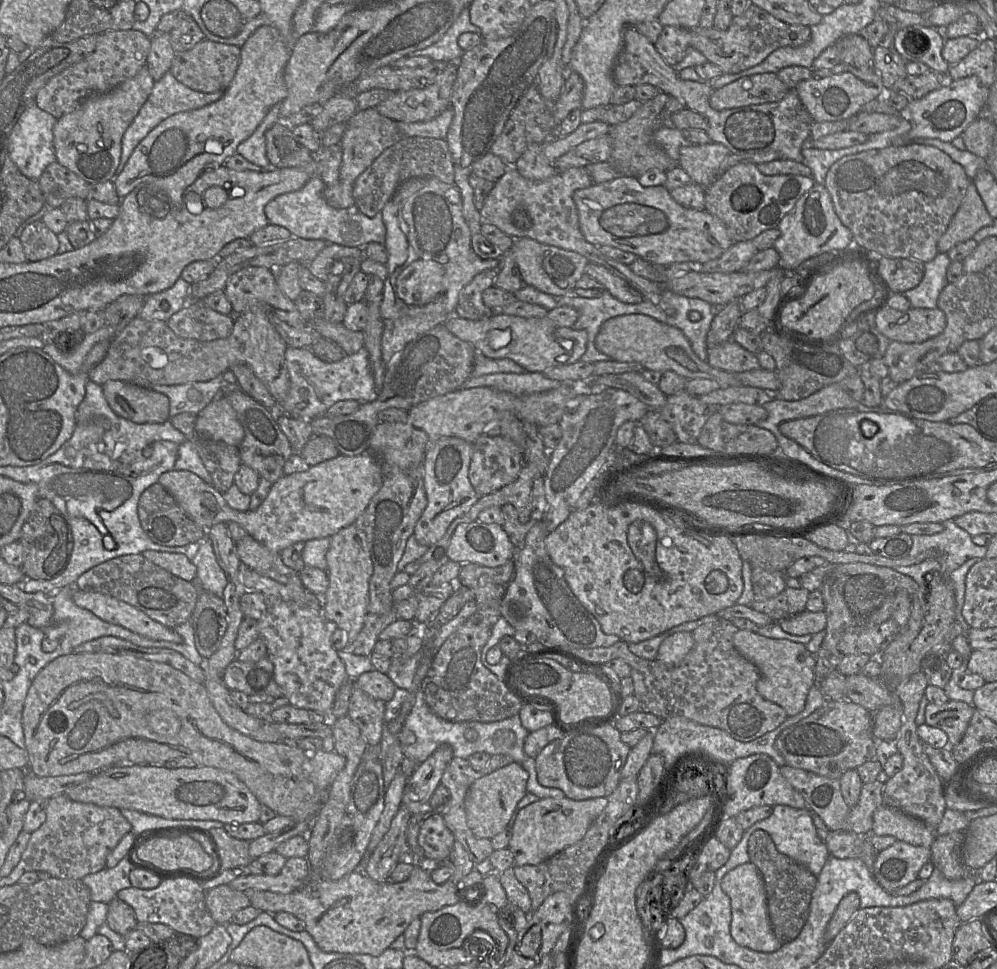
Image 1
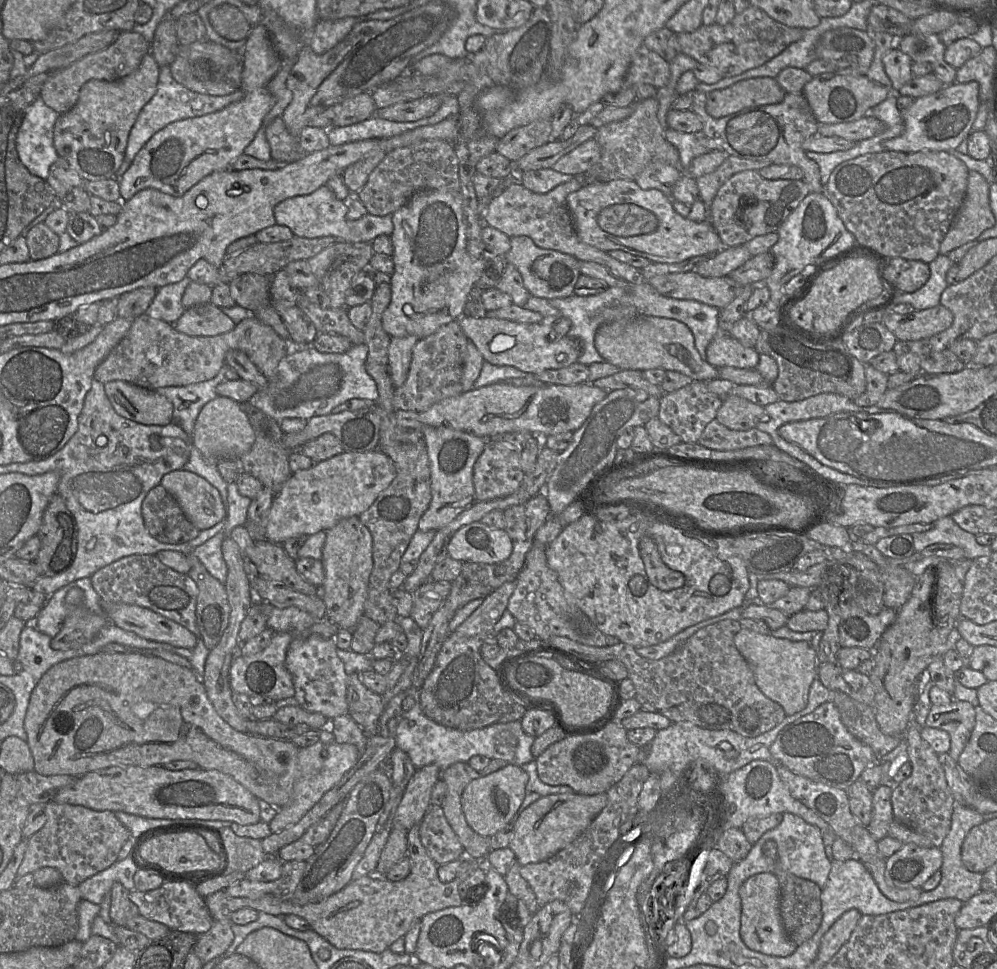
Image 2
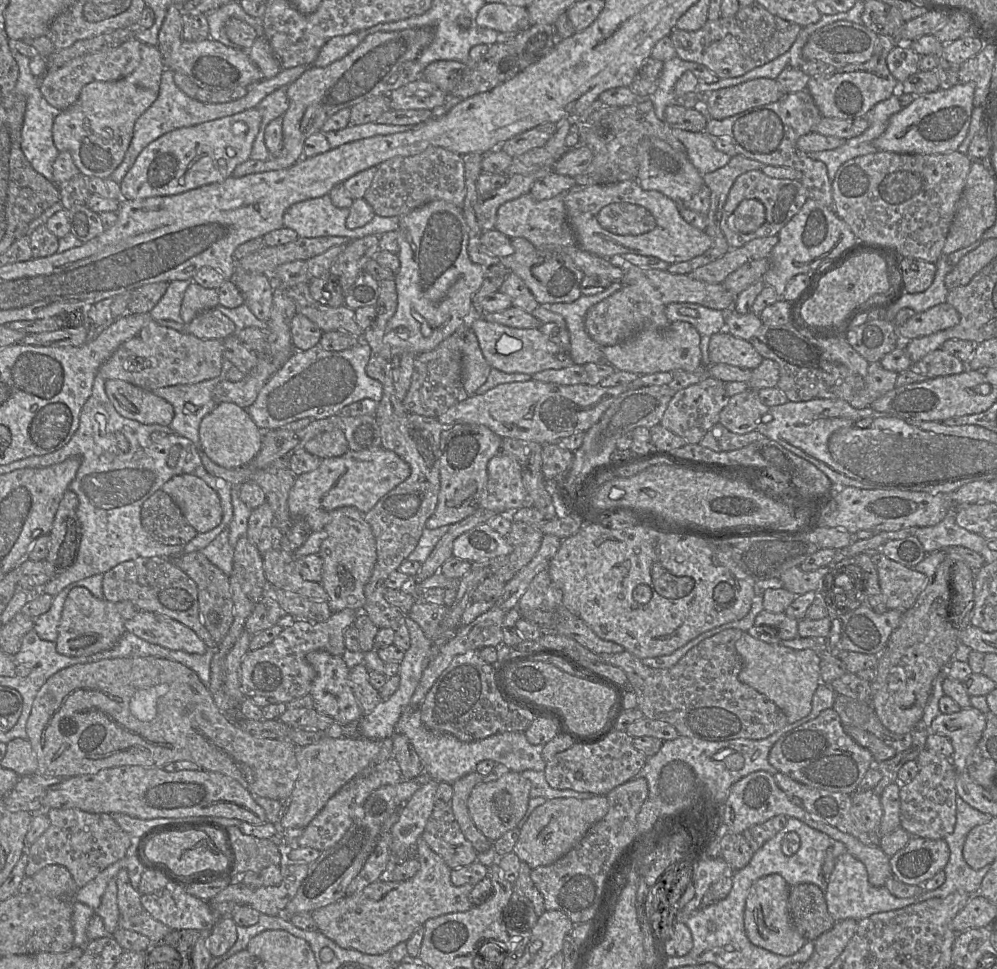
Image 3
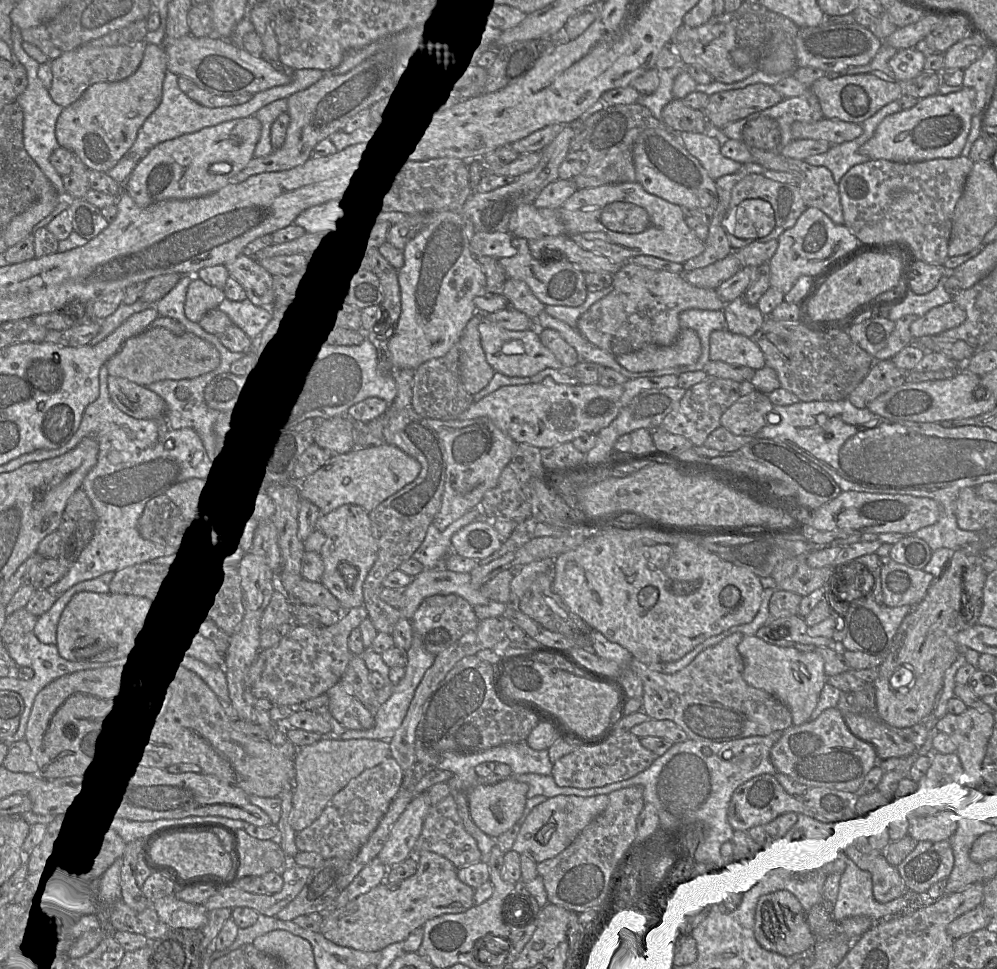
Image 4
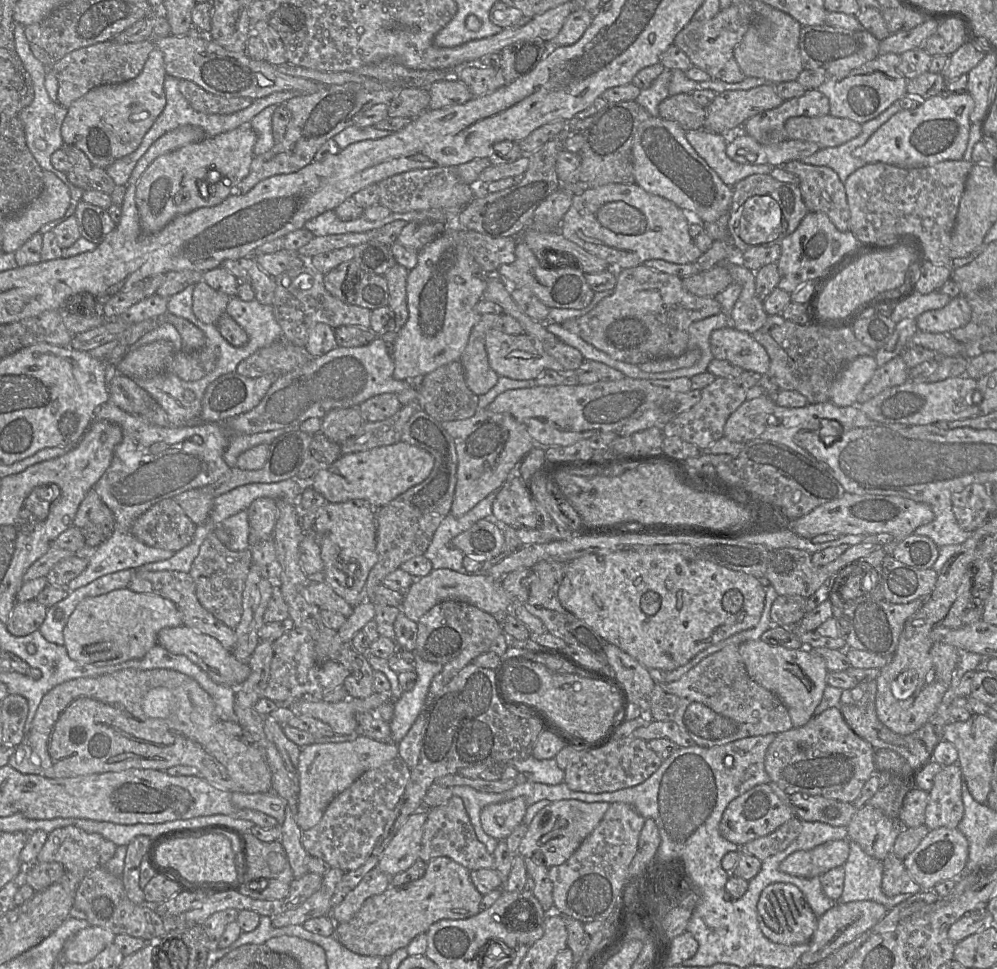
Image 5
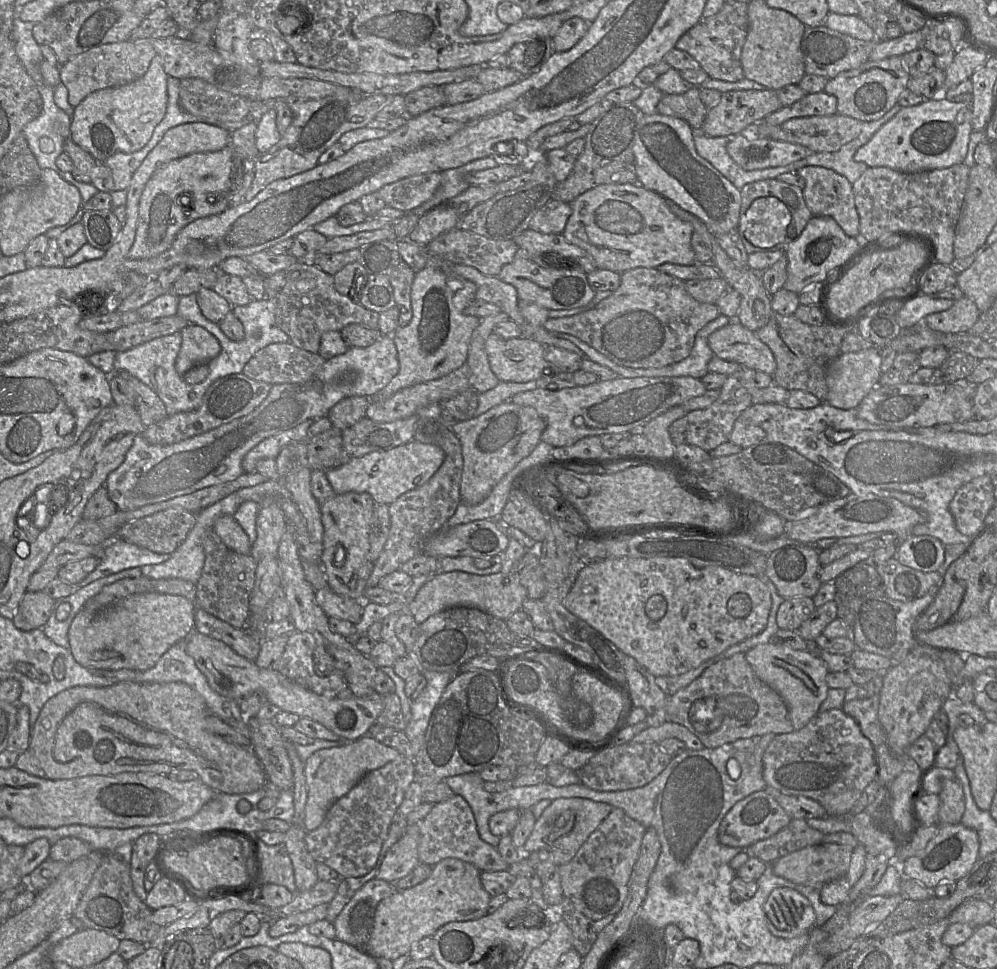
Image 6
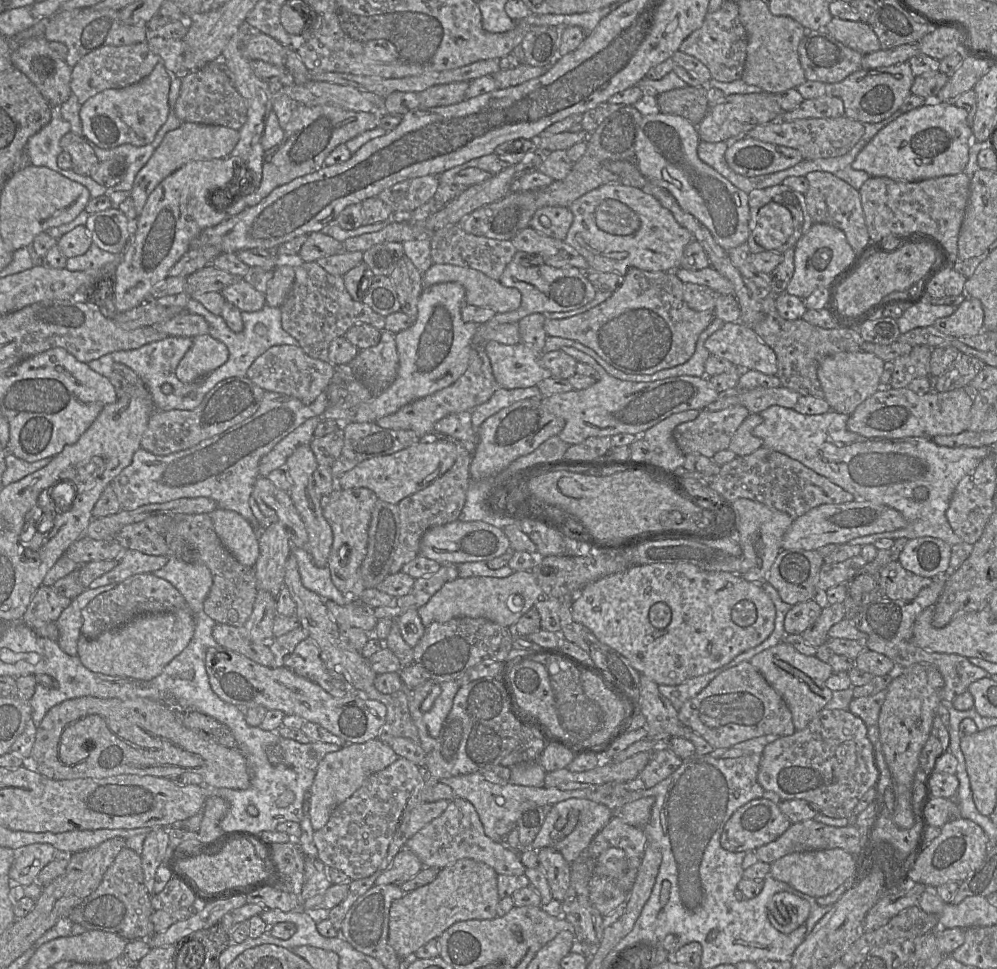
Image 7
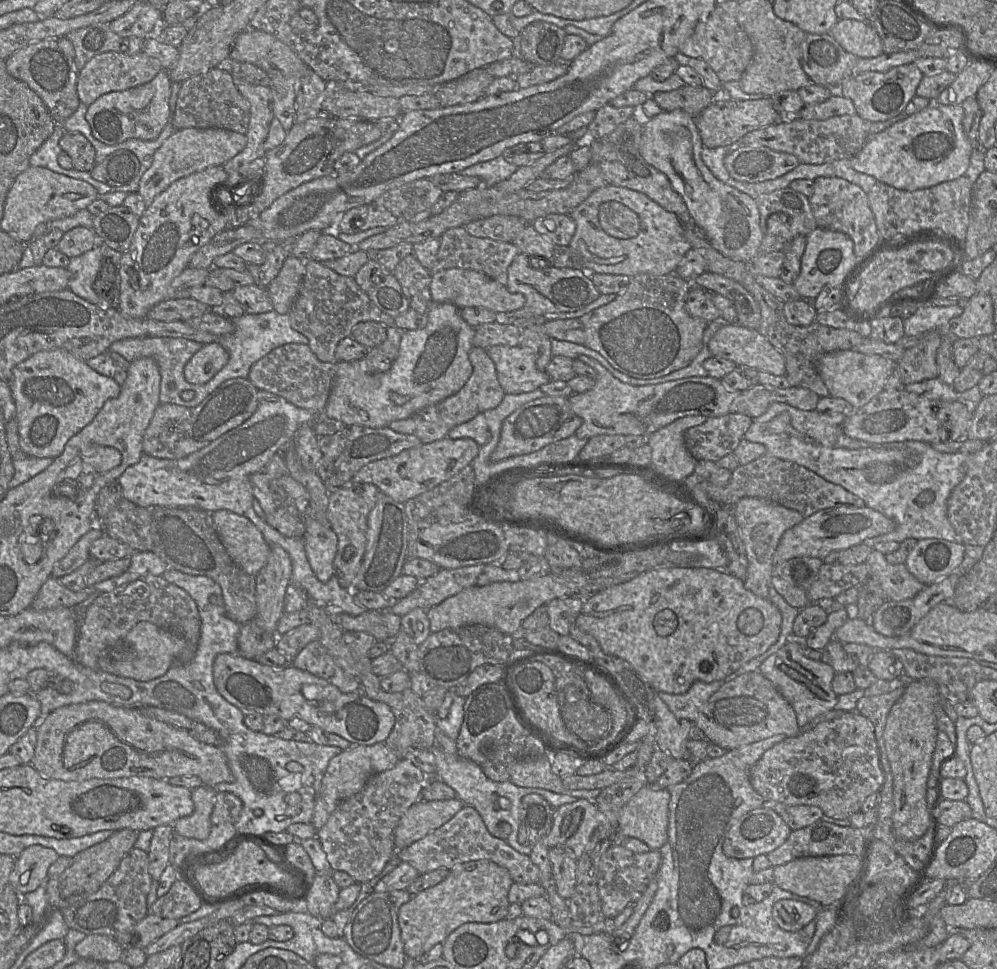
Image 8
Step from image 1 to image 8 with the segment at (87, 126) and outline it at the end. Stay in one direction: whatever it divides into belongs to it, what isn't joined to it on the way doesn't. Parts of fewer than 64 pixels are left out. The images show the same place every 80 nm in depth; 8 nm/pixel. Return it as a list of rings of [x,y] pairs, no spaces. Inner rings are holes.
[[[163,69],[148,83],[101,95],[87,106],[85,114],[94,138],[107,145],[115,145],[131,138],[155,139],[169,119],[171,84],[168,71]]]

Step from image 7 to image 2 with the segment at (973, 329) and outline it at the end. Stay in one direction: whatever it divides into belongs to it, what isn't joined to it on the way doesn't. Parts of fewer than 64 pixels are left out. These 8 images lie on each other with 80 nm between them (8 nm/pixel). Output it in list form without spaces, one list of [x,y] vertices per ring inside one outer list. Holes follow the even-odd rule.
[[[942,305],[910,314],[886,313],[882,323],[899,341],[918,341],[930,338],[948,329],[953,313]]]

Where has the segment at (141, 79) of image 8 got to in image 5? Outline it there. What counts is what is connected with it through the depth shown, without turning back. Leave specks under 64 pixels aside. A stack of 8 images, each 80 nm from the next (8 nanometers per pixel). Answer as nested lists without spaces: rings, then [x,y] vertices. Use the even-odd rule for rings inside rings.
[[[152,40],[126,44],[105,41],[72,51],[50,67],[58,81],[57,102],[68,108],[97,86],[118,84],[137,77],[154,48]]]

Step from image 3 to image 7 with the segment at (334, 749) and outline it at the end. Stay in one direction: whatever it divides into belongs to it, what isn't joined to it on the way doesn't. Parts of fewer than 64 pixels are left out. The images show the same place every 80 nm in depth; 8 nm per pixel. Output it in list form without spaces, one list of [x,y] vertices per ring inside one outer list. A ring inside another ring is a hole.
[[[378,738],[363,743],[353,743],[337,752],[328,753],[319,763],[309,790],[309,816],[313,830],[318,831],[323,828],[334,809],[351,797],[371,774],[385,769],[398,758],[396,752]]]

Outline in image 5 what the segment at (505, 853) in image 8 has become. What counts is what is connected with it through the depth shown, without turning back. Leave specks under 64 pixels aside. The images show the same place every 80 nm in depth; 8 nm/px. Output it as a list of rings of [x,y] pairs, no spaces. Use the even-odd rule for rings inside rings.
[[[456,795],[440,806],[428,808],[427,819],[423,826],[419,858],[428,863],[437,857],[448,857],[469,871],[494,868],[493,854],[490,854],[485,845],[476,837],[464,803]]]

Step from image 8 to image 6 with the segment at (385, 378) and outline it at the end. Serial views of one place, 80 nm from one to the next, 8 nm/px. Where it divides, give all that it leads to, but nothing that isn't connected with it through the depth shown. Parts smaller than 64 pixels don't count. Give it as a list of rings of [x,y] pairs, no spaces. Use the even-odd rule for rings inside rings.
[[[430,255],[426,266],[416,272],[411,287],[412,319],[392,334],[398,352],[399,371],[372,401],[385,400],[403,388],[439,379],[466,363],[472,334],[482,320],[477,316],[464,314],[465,308],[475,300],[477,286],[445,268],[445,264],[439,257]]]

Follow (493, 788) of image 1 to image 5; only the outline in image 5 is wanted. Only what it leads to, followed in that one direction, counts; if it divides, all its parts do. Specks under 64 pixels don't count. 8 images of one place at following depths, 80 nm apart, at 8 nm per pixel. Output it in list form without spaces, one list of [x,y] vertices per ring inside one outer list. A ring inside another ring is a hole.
[[[523,797],[487,805],[480,814],[483,830],[497,840],[506,839],[522,823],[526,809]]]

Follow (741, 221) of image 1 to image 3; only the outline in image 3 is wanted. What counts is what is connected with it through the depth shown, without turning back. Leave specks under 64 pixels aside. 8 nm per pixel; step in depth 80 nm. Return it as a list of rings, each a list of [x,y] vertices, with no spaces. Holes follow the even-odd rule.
[[[750,170],[738,176],[733,183],[723,207],[720,229],[730,249],[740,248],[755,238],[778,235],[782,227],[799,212],[806,200],[807,191],[801,181],[771,178],[765,175],[761,170]],[[748,199],[756,199],[764,205],[765,220],[757,230],[751,233],[742,234],[730,229],[728,219],[729,216],[731,217],[733,215],[737,206],[743,200]]]

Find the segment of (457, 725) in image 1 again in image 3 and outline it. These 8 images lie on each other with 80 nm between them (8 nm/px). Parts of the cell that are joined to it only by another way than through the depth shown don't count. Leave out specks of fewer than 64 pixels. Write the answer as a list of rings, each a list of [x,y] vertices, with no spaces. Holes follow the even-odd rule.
[[[410,704],[401,714],[394,733],[403,734],[409,739],[423,766],[422,773],[429,774],[438,783],[446,782],[452,785],[461,777],[475,772],[477,764],[483,760],[503,764],[510,771],[518,773],[525,770],[544,772],[546,766],[546,761],[542,757],[544,745],[531,744],[523,732],[503,732],[473,742],[462,742],[453,735],[428,730],[421,720],[420,707],[411,707]]]

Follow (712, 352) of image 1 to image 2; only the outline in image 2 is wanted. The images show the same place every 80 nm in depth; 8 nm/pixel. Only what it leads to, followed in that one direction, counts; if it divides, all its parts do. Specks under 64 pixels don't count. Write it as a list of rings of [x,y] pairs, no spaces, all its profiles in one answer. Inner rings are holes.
[[[728,333],[717,335],[707,347],[707,362],[716,368],[756,368],[759,360],[755,348],[743,346]]]

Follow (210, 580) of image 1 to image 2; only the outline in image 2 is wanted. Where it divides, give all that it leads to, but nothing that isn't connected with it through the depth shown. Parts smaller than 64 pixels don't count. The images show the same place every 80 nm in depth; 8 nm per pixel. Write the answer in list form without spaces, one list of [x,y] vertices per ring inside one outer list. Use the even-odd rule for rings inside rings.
[[[221,531],[196,547],[190,554],[197,557],[208,572],[223,584],[225,584],[228,577],[227,564],[222,554],[222,543],[226,536],[227,534]]]

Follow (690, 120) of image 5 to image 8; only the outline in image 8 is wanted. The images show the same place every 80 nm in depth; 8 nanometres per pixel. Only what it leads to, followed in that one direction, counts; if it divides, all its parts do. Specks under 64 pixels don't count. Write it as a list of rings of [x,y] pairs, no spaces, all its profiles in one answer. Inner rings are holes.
[[[684,85],[676,90],[656,92],[652,96],[662,111],[682,110],[696,118],[712,103],[713,92],[702,86]]]

